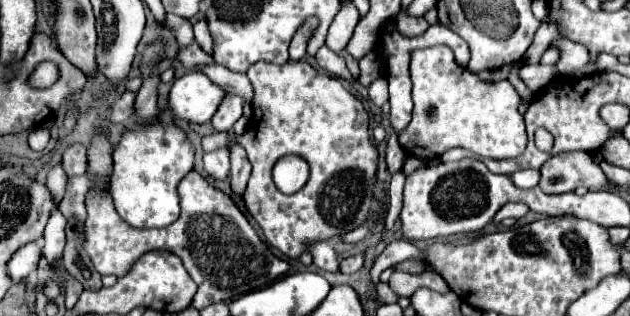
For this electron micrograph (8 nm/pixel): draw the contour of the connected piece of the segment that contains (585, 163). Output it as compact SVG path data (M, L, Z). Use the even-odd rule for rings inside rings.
M563 152L541 166L539 188L547 194L565 194L575 188L609 188L611 182L587 152Z

